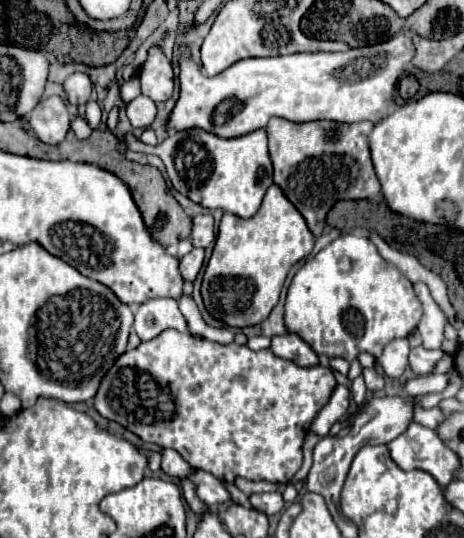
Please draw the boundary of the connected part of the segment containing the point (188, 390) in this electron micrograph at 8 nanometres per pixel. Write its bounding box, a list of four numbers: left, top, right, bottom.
[93,331,337,483]

